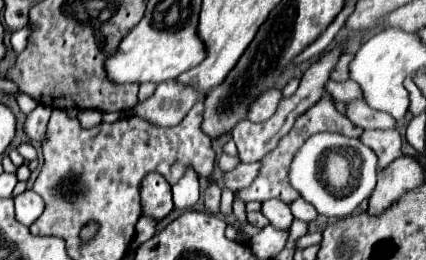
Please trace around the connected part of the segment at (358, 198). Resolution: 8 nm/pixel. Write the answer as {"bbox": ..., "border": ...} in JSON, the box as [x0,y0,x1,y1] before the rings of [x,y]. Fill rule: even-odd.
{"bbox":[288,132,376,218],"border":[[[320,132],[316,136],[310,136],[302,148],[296,152],[290,172],[288,172],[288,182],[290,186],[300,194],[302,200],[312,204],[318,212],[318,216],[326,218],[346,218],[350,216],[356,206],[370,198],[374,186],[376,186],[376,156],[368,146],[364,146],[358,138],[348,138],[344,134],[334,134],[334,132]],[[326,156],[346,156],[350,160],[350,178],[344,190],[338,194],[330,192],[324,182],[324,160]]]}

